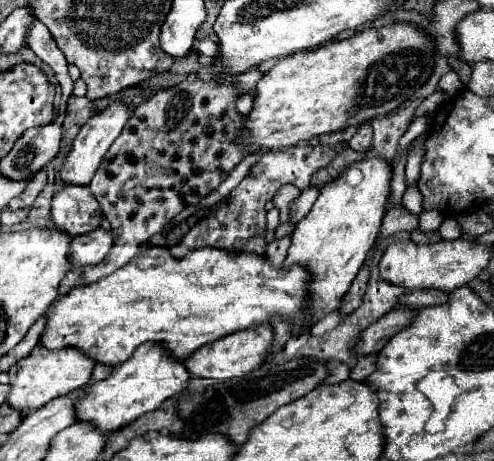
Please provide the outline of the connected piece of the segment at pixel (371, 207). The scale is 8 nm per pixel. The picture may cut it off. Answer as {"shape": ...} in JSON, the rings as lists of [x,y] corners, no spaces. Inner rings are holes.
{"shape":[[[369,157],[353,163],[363,173],[363,181],[355,187],[345,183],[345,175],[327,183],[311,211],[297,223],[291,235],[291,247],[285,259],[285,267],[301,263],[311,273],[311,325],[323,315],[337,309],[343,295],[349,291],[351,281],[365,263],[371,247],[375,245],[379,227],[385,217],[385,205],[391,195],[393,167],[383,157]]]}

